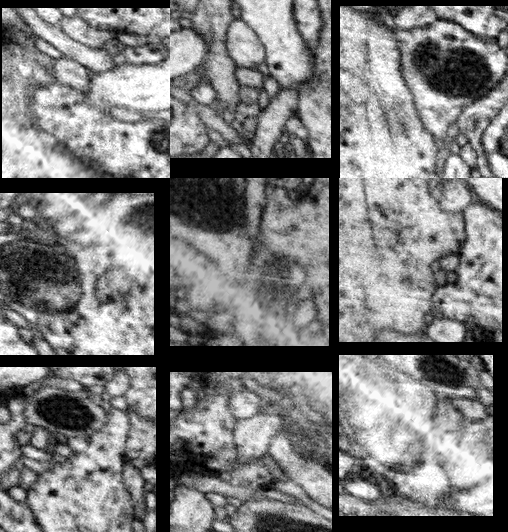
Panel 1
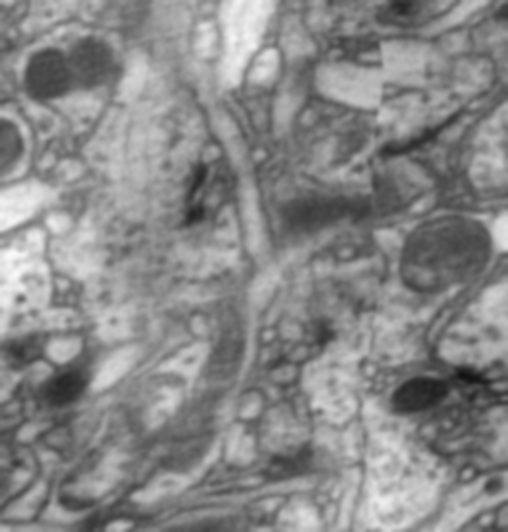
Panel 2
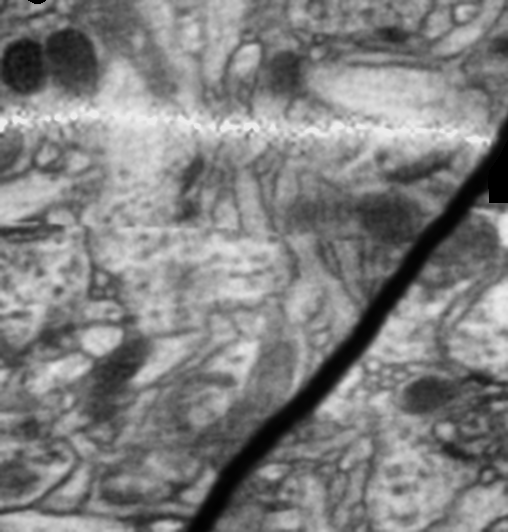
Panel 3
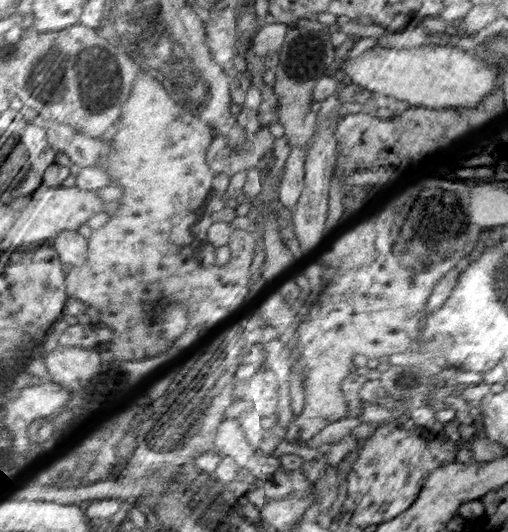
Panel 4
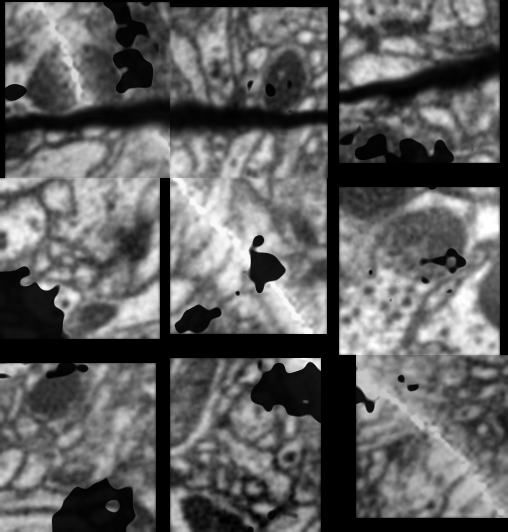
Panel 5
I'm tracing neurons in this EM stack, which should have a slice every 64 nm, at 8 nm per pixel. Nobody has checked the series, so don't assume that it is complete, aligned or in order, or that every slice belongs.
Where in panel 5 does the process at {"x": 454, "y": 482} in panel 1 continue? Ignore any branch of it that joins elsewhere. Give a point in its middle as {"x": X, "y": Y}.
{"x": 37, "y": 465}

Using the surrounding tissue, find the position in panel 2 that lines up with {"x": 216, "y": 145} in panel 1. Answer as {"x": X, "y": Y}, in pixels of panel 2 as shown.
{"x": 293, "y": 171}

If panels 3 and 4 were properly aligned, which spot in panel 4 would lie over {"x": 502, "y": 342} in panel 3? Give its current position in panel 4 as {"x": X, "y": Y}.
{"x": 483, "y": 332}

